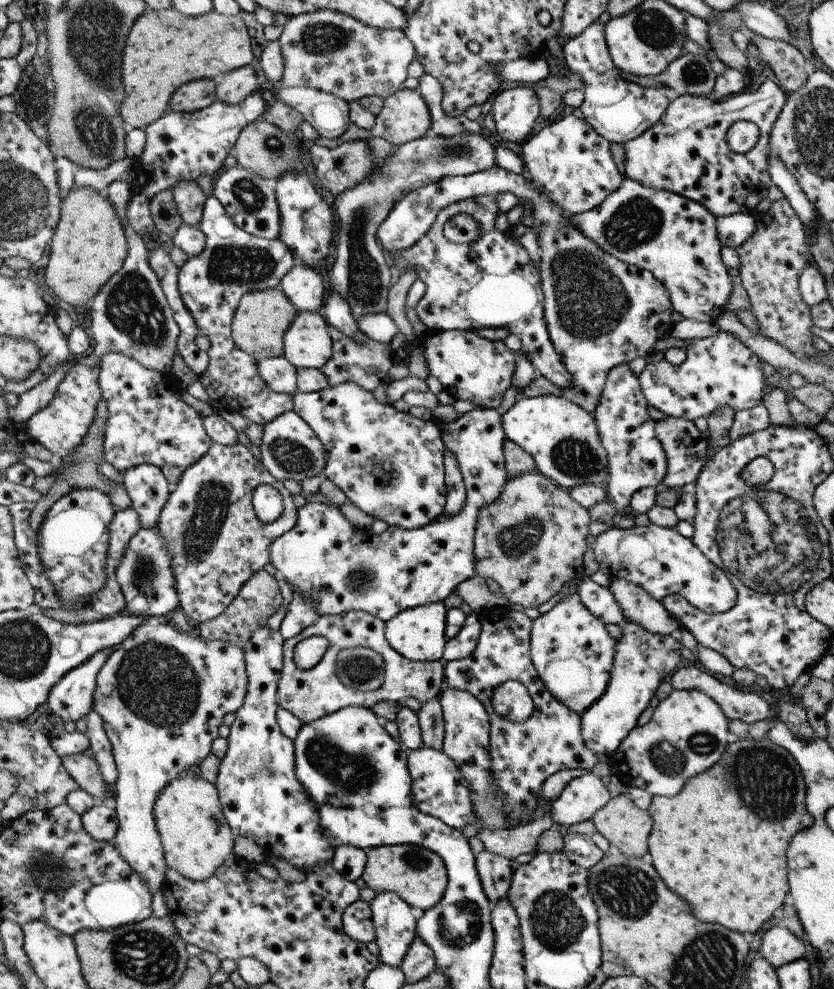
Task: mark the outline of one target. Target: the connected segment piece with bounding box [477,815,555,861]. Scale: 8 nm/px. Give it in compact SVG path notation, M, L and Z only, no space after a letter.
M543 815L510 829L483 829L477 837L486 851L513 861L520 854L534 854L540 835L554 827L551 816Z

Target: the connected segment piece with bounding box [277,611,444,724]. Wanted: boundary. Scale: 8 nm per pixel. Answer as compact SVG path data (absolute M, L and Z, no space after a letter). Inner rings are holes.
M348 611L344 615L322 615L315 623L302 629L296 636L286 639L283 648L282 678L279 680L277 703L288 712L297 716L304 723L311 723L320 717L331 715L344 707L372 708L382 701L394 701L402 704L407 698L416 698L422 704L436 698L442 690L444 680L444 666L436 661L413 661L400 654L391 647L386 637L386 626L380 617L364 611ZM314 635L322 635L328 639L330 646L324 653L322 660L311 669L303 671L293 661L294 647L301 640Z

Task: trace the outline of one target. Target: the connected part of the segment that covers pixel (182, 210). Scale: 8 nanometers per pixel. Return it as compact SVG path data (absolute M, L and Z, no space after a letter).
M181 181L172 188L177 211L184 225L199 226L206 195L195 181Z

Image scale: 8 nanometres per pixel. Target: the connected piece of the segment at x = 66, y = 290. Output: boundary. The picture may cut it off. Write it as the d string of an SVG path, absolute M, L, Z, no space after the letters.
M77 181L63 200L63 215L51 242L49 265L40 274L44 284L56 294L63 305L83 311L85 304L94 300L111 276L126 262L127 236L122 222L112 208L105 192L96 191Z

